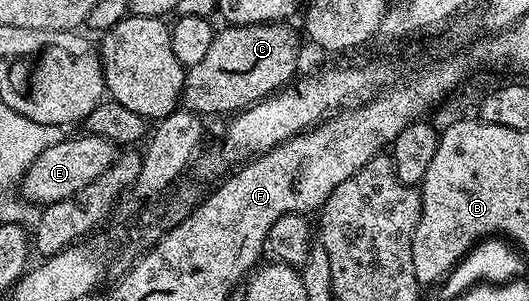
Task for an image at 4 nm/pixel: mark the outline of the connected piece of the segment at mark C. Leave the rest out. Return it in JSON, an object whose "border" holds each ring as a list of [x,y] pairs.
{"border":[[[276,22],[220,27],[205,58],[197,66],[186,69],[182,107],[204,118],[218,112],[238,114],[292,83],[294,72],[299,68],[299,36],[291,26],[287,22]]]}

